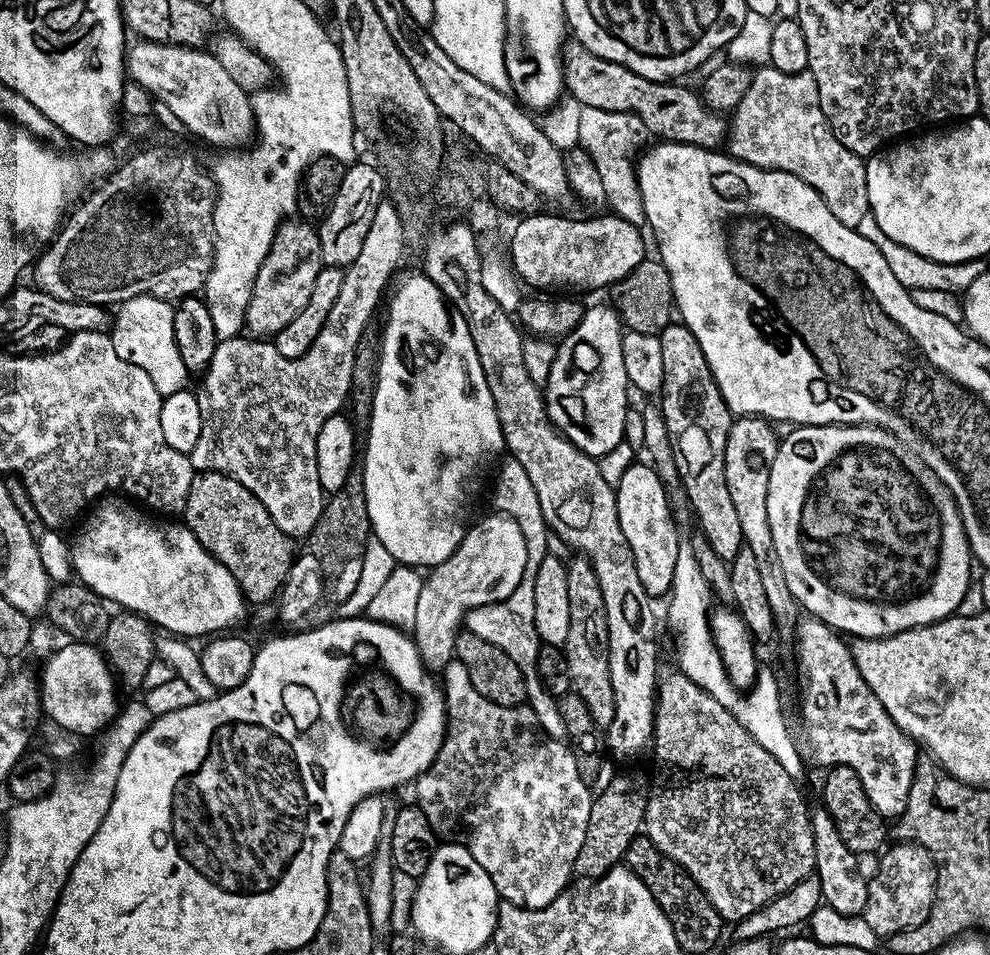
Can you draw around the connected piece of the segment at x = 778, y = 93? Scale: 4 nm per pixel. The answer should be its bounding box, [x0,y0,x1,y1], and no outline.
[726,66,869,229]

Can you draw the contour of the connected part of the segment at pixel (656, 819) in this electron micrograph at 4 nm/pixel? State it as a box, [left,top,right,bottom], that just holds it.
[643,670,816,922]

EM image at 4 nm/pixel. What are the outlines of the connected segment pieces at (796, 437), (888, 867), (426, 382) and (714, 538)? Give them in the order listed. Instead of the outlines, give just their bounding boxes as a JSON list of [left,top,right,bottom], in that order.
[[766,424,974,640],[863,842,936,938],[362,275,505,570],[658,322,744,562]]

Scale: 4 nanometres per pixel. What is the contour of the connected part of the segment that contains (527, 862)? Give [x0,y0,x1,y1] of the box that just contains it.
[414,658,594,909]

